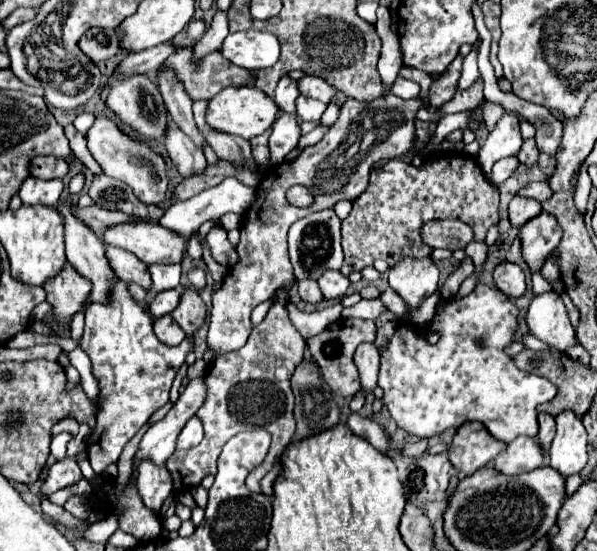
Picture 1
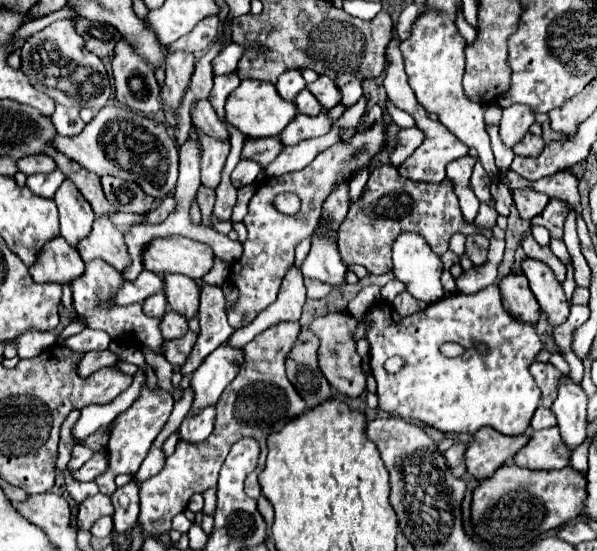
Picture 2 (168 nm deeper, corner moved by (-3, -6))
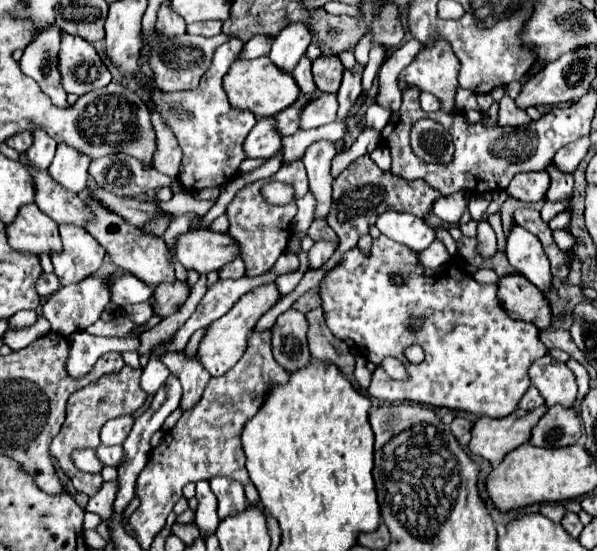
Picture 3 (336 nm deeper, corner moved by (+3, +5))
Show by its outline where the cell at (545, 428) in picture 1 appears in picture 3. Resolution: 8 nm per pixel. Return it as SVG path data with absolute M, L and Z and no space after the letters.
M532 385L528 391L526 391L526 395L522 397L522 401L520 401L520 409L528 409L528 411L532 411L532 409L536 409L536 407L542 407L544 405L544 399L540 397L540 393L538 393L538 389Z

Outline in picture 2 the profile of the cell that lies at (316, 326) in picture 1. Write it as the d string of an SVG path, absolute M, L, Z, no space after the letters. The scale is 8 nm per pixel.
M292 264L280 286L280 294L278 294L276 302L270 308L266 308L264 312L260 312L260 316L256 316L252 320L252 324L236 330L230 336L230 344L246 346L254 336L264 332L268 326L274 326L282 321L299 321L304 302L306 302L304 278L302 278L300 270L296 268L296 264Z

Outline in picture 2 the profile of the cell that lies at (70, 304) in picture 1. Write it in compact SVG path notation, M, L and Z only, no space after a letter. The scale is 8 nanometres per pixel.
M58 236L42 246L42 252L38 254L36 262L28 268L28 272L40 284L70 284L70 280L84 272L84 262L78 252L70 244L66 244L62 236Z

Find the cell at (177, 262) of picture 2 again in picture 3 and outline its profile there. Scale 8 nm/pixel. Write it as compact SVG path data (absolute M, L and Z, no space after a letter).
M210 229L186 231L176 237L174 257L186 267L200 275L224 267L238 253L238 245L230 235L214 233Z

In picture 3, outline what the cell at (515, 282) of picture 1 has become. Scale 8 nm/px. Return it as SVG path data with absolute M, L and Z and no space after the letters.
M508 273L498 281L498 297L512 319L544 329L552 321L548 299L524 275Z

